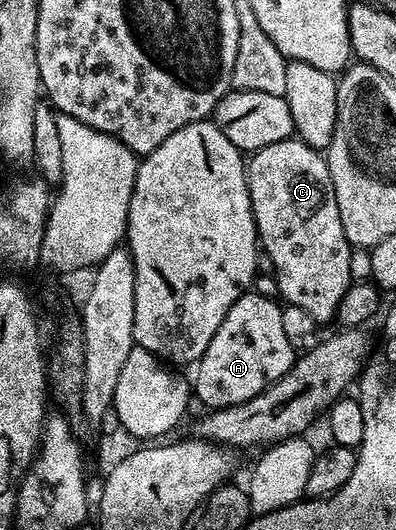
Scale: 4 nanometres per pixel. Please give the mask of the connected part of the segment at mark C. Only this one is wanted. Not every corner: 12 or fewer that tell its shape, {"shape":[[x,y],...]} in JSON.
{"shape":[[293,136],[246,173],[287,305],[331,323],[353,283],[327,157]]}

